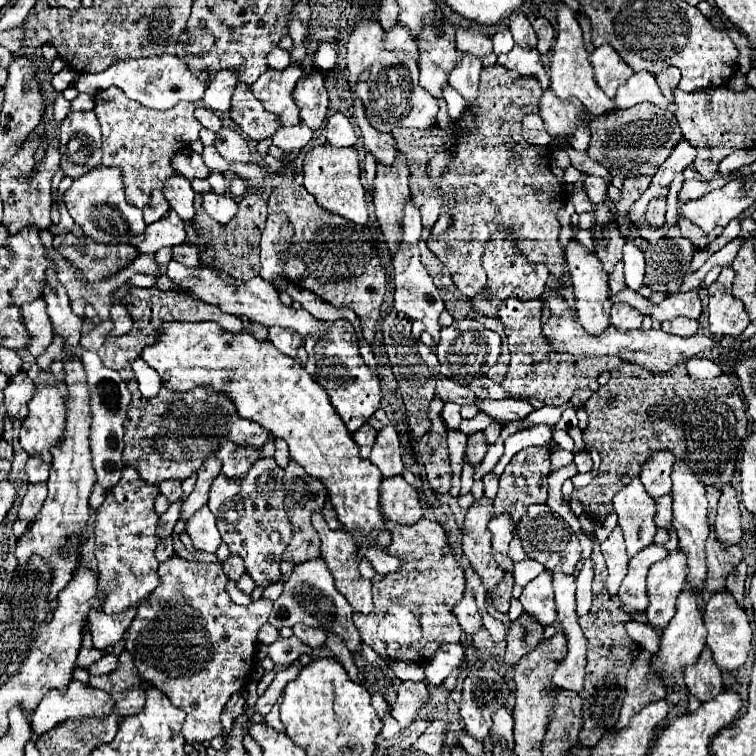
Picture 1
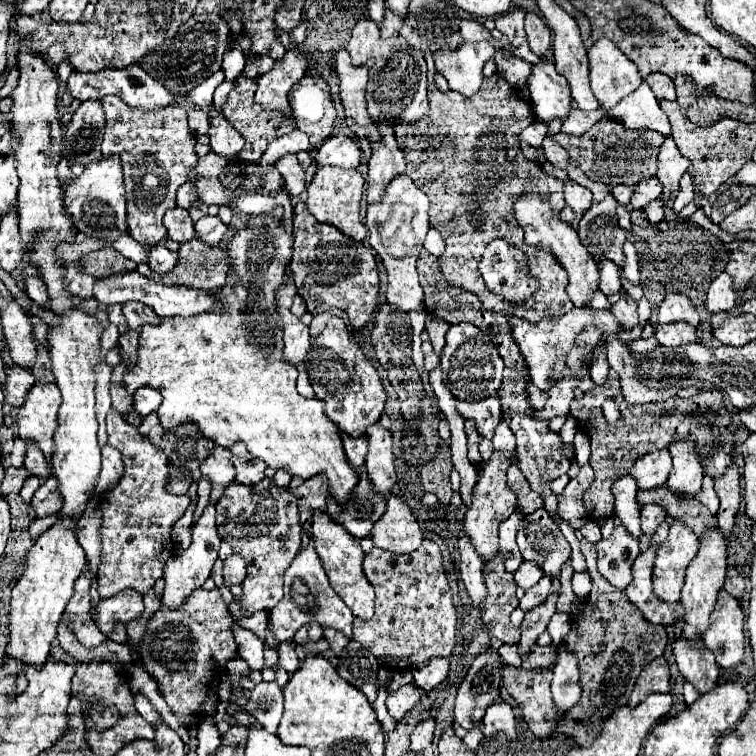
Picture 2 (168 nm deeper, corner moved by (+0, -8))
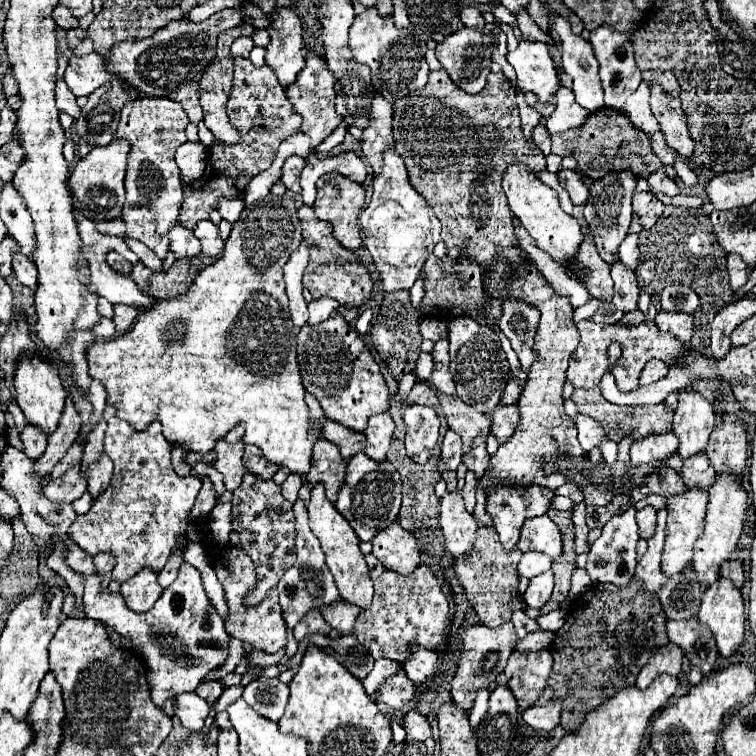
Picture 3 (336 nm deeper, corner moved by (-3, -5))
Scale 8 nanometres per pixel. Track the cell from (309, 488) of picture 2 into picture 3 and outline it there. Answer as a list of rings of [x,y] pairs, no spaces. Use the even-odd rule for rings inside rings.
[[[319,439],[315,443],[311,471],[305,475],[305,481],[309,483],[309,489],[313,489],[317,483],[323,483],[327,499],[335,499],[345,479],[345,467],[347,461],[339,455],[339,449],[327,439]]]

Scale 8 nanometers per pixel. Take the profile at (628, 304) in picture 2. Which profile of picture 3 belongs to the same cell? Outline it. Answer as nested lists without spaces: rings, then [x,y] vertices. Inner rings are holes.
[[[621,261],[611,265],[611,277],[615,281],[615,295],[613,295],[613,305],[625,313],[637,309],[637,299],[639,299],[639,285],[633,275]]]

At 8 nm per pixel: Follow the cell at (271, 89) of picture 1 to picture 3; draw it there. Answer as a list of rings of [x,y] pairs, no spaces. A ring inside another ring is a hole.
[[[281,9],[271,15],[271,43],[267,45],[267,65],[275,71],[283,87],[291,85],[305,65],[305,47],[301,37],[301,21],[293,9]]]

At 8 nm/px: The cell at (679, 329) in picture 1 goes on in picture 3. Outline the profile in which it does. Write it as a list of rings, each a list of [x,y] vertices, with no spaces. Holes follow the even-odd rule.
[[[659,311],[655,317],[655,325],[661,333],[673,333],[679,341],[683,341],[683,345],[689,345],[689,339],[693,335],[693,315]]]

